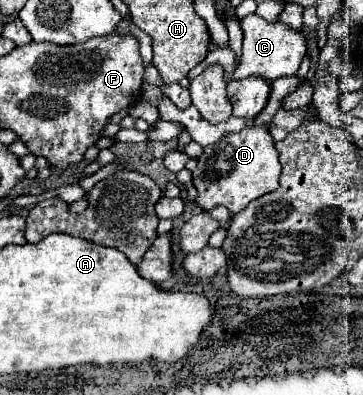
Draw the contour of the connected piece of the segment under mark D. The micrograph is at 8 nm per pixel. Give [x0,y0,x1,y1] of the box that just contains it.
[192,76,302,214]

